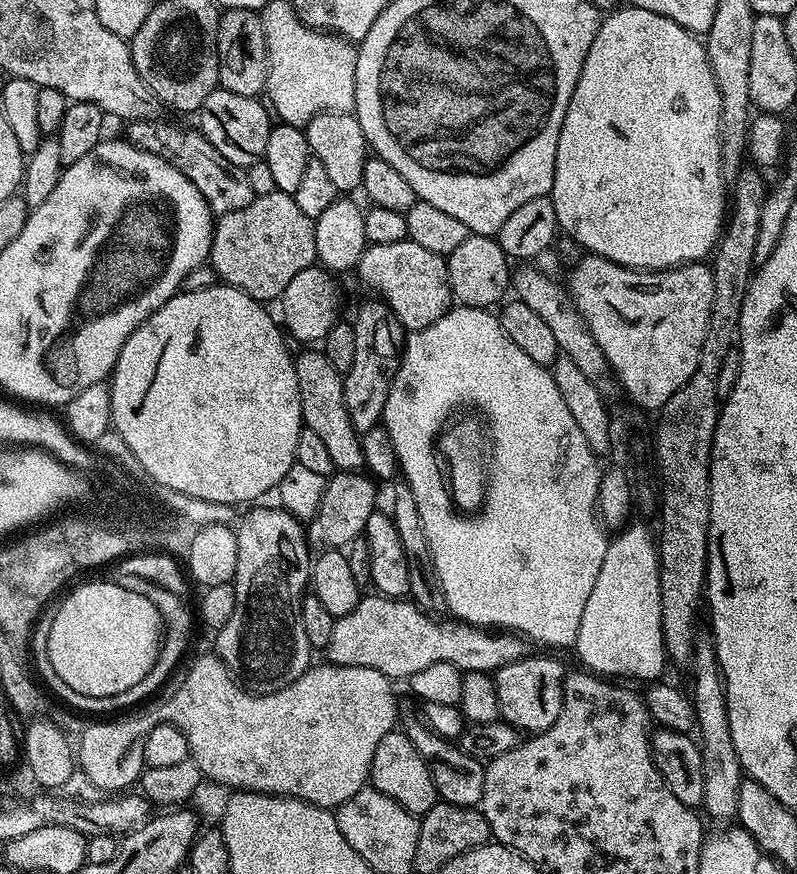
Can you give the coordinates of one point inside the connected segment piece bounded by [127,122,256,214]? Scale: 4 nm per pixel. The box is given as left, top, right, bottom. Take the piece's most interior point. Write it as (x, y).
(225, 188)

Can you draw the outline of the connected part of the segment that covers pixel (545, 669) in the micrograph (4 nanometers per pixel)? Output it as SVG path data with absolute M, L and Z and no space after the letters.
M529 654L518 662L510 662L496 669L494 679L500 720L524 734L544 732L550 726L554 726L564 701L565 675L566 668L563 668L558 661L535 654Z

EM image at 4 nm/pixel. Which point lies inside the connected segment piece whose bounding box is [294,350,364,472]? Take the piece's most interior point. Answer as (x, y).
(321, 389)

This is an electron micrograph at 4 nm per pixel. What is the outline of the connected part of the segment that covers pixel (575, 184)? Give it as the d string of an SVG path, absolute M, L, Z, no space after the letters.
M631 6L622 8L601 19L600 28L586 54L582 74L574 86L574 94L570 98L570 106L562 122L562 130L558 134L558 154L554 182L550 186L550 199L559 231L563 235L565 232L570 239L577 240L591 255L613 260L627 268L667 270L703 261L715 249L726 224L726 181L720 161L718 82L714 82L714 70L710 70L708 50L699 35L687 32L670 18L662 18L662 14Z

